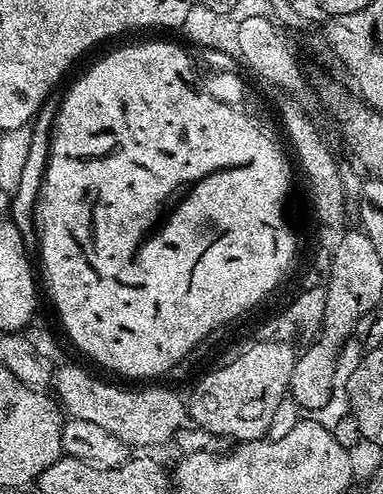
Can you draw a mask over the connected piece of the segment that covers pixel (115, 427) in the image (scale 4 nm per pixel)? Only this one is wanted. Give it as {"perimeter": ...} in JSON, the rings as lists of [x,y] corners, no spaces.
{"perimeter":[[[72,364],[62,367],[59,365],[55,369],[52,388],[63,411],[70,418],[86,420],[101,426],[120,441],[134,448],[156,446],[168,441],[188,420],[187,405],[183,397],[180,398],[166,388],[128,390],[104,382]]]}

